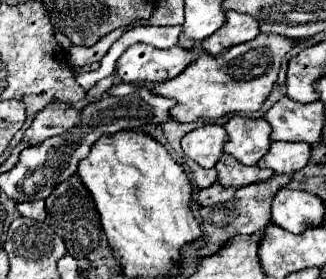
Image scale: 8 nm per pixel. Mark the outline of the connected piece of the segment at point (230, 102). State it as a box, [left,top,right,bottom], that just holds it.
[152,33,294,123]

